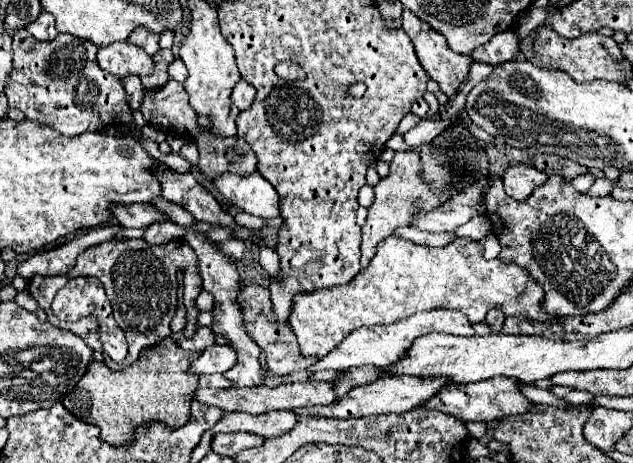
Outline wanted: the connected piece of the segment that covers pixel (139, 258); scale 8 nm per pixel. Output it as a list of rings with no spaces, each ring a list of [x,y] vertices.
[[[143,238],[113,240],[113,242],[99,244],[95,248],[87,248],[83,254],[79,254],[75,268],[67,276],[33,276],[33,280],[27,282],[27,290],[37,300],[39,308],[47,314],[47,320],[53,326],[61,328],[61,322],[51,312],[51,302],[53,302],[55,294],[69,282],[69,278],[77,278],[77,276],[99,278],[105,288],[105,294],[113,306],[115,322],[127,336],[129,354],[117,366],[117,368],[123,368],[123,366],[133,364],[139,358],[143,348],[155,346],[161,342],[161,338],[173,336],[169,322],[177,308],[175,274],[179,268],[191,270],[193,266],[195,266],[194,271],[198,271],[197,256],[185,240],[173,240],[173,242],[167,242],[161,246],[153,246],[153,244],[145,242]]]

